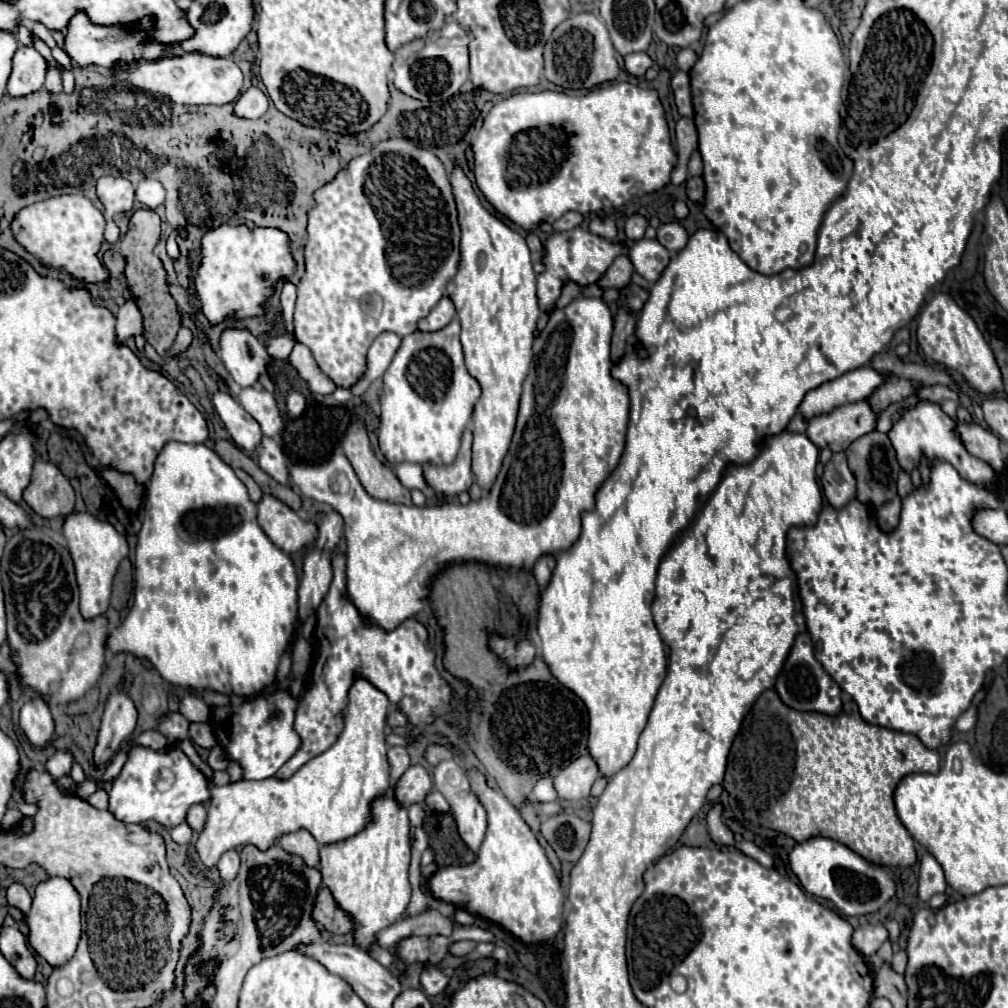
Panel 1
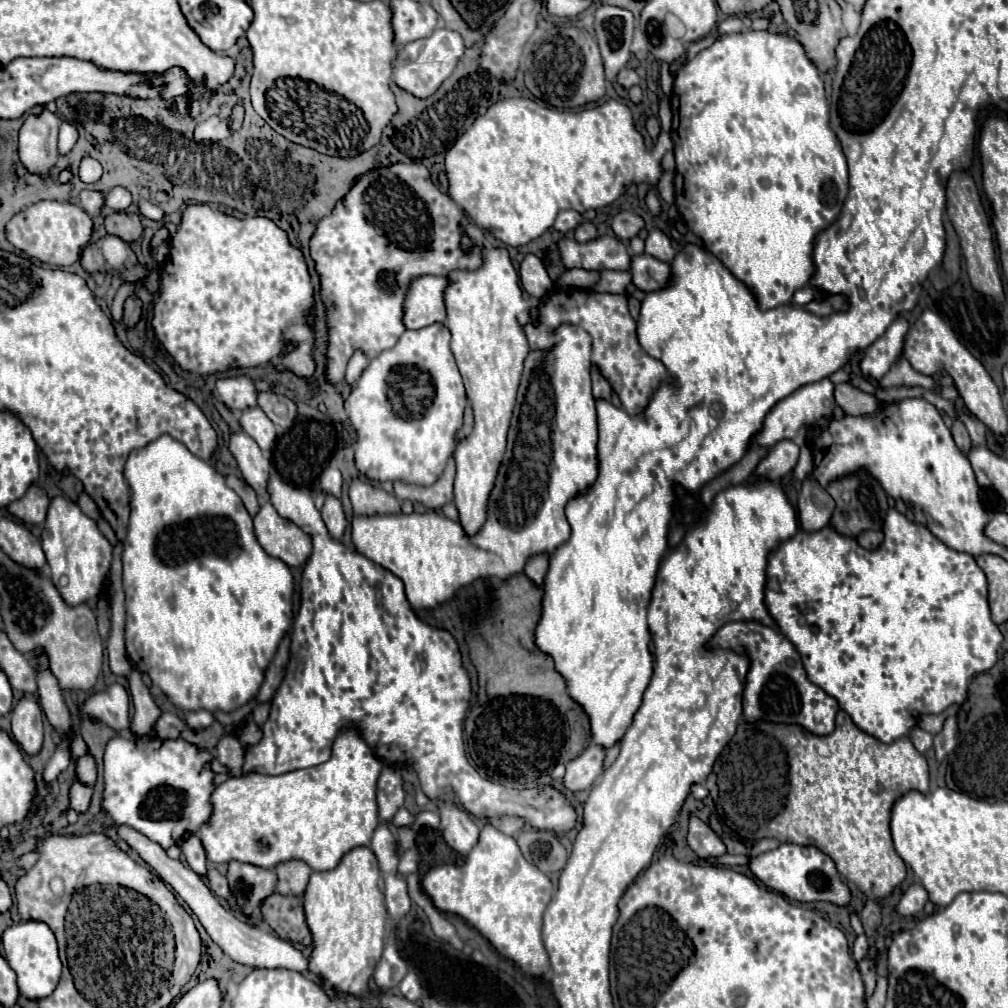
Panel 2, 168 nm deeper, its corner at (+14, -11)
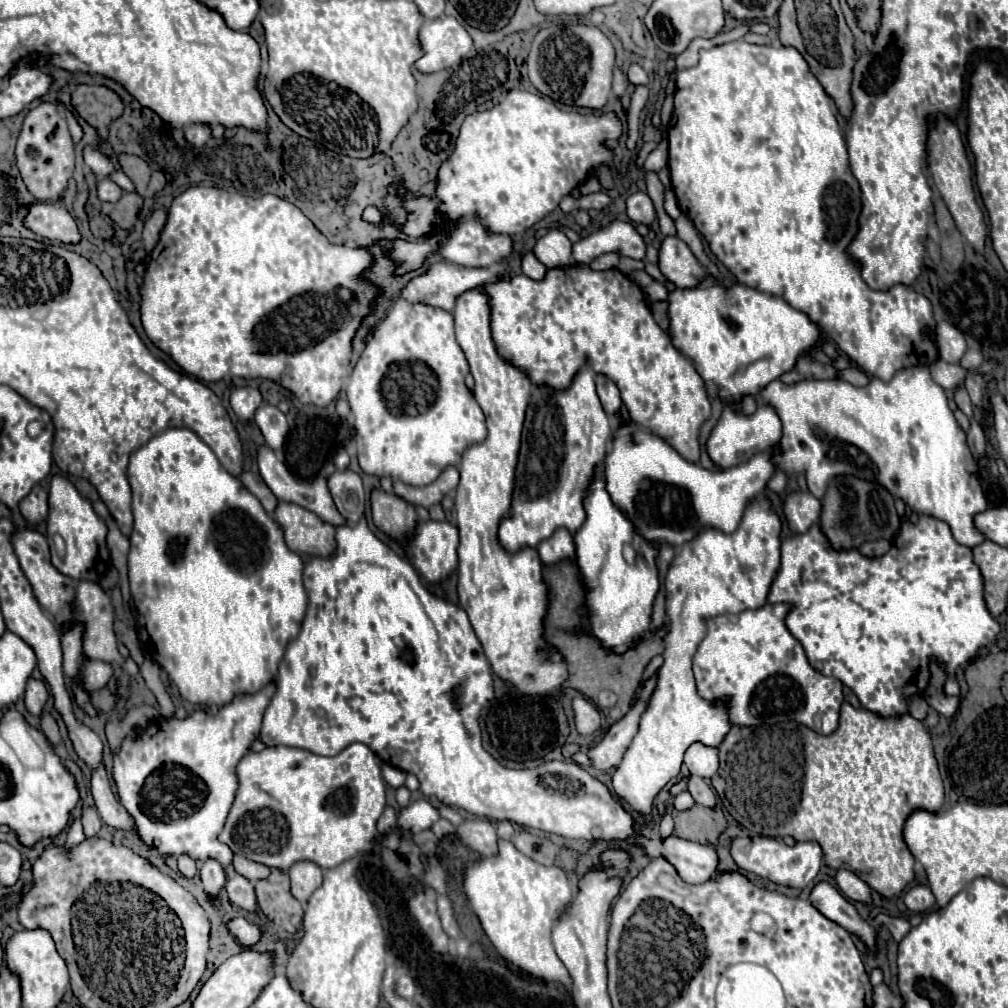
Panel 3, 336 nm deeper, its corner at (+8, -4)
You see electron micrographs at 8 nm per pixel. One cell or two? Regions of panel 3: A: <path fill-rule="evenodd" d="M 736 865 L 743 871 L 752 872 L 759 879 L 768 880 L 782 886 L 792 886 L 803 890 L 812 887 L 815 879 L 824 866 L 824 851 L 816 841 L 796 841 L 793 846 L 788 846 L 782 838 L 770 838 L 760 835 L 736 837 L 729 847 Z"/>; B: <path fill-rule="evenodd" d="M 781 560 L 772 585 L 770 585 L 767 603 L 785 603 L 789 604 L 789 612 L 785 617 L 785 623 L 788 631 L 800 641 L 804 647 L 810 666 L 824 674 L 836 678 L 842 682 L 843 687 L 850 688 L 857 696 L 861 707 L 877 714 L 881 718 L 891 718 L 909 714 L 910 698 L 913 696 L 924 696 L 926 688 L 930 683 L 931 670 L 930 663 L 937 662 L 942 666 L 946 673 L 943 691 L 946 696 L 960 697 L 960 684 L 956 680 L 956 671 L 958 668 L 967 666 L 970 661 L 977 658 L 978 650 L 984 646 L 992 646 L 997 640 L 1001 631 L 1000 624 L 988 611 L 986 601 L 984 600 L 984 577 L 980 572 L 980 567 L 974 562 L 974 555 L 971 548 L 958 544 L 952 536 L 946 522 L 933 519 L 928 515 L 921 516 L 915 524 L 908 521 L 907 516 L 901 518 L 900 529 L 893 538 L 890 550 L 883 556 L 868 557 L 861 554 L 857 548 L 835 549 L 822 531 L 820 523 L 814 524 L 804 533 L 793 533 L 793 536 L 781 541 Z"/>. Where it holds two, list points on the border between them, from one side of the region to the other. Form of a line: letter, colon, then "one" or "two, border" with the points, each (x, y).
A: one
B: one

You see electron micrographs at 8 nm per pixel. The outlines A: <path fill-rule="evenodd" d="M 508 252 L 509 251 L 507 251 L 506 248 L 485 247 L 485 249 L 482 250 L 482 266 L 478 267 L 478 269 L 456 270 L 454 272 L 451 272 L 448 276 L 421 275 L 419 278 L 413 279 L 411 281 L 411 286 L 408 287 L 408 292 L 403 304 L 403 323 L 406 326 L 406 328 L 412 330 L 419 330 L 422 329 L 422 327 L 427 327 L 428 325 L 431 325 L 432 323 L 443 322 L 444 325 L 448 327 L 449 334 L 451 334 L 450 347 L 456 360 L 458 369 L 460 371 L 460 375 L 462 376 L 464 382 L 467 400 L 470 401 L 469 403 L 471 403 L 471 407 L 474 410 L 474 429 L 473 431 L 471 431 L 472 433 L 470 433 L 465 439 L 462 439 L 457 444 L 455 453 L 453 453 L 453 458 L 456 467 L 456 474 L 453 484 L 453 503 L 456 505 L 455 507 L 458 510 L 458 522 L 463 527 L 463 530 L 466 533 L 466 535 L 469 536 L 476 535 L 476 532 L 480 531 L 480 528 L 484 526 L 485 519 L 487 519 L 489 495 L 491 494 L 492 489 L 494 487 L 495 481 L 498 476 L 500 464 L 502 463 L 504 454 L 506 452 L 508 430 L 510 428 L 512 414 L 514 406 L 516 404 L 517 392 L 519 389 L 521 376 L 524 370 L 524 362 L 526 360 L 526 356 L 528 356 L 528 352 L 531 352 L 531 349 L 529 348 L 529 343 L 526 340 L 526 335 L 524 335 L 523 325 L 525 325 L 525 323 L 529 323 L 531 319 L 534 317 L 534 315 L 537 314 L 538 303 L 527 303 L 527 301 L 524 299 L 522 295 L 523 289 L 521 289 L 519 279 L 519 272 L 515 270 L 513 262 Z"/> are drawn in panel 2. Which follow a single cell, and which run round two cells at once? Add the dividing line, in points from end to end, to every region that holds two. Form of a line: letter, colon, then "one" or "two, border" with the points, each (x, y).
A: two, border (448, 276), (449, 283), (443, 292), (446, 312), (444, 322)

